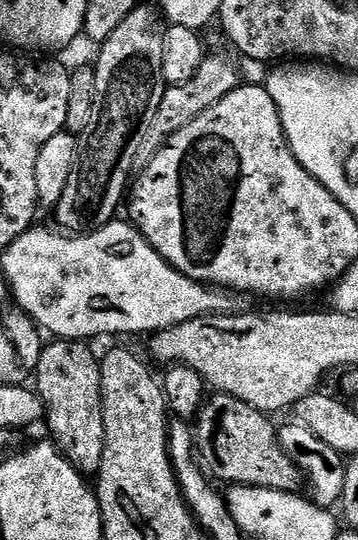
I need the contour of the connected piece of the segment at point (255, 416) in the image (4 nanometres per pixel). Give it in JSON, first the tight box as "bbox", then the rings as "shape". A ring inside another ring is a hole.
{"bbox":[193,393,305,493],"shape":[[[222,393],[212,396],[200,406],[193,423],[193,443],[206,470],[224,485],[243,484],[294,493],[302,490],[305,485],[303,470],[279,444],[276,424],[271,424],[264,412],[253,409],[253,405],[237,397]]]}

